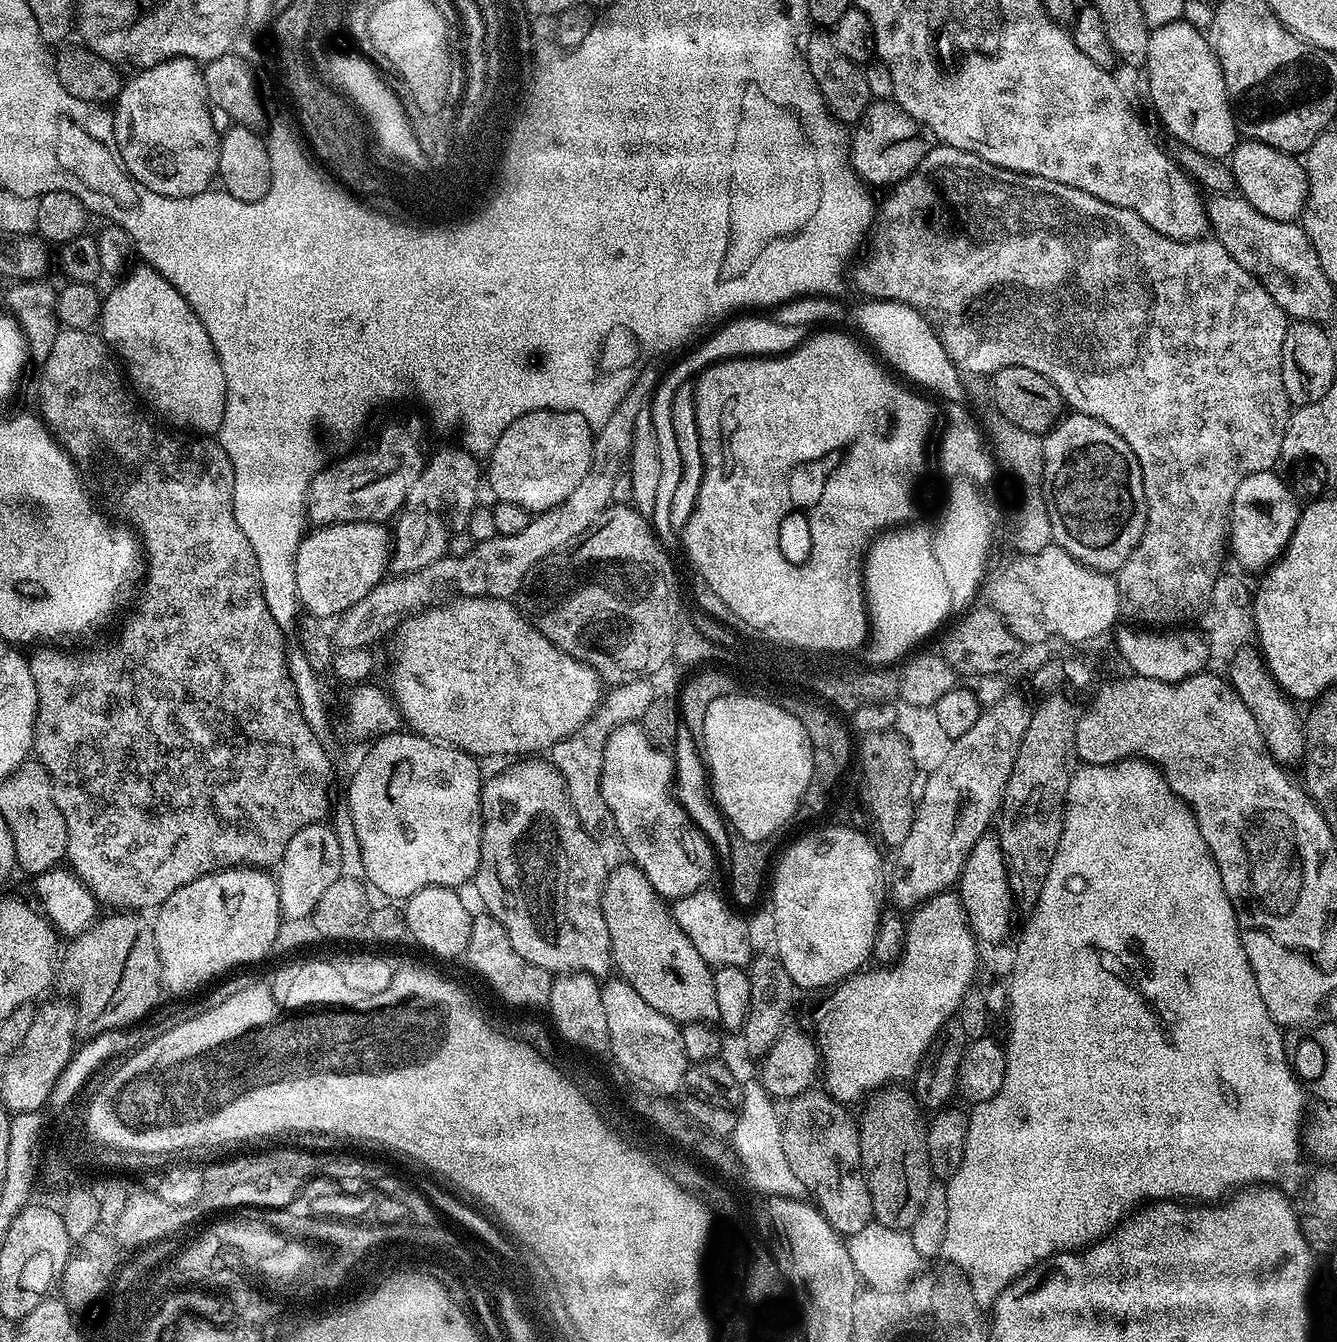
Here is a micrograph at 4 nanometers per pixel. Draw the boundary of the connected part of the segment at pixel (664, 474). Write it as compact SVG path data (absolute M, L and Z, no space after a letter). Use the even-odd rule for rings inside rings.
M746 314L743 316L731 319L734 321L724 325L694 352L674 365L664 378L662 376L659 379L654 393L652 393L649 408L652 414L654 432L658 438L658 457L661 462L661 474L659 475L658 492L650 523L657 536L664 542L670 541L669 539L674 536L674 531L670 526L669 515L673 509L671 507L671 499L674 495L674 490L677 489L680 471L682 470L682 463L678 456L677 443L675 442L672 427L672 399L674 393L676 393L680 384L691 381L696 375L707 369L710 364L715 364L720 360L767 358L772 355L768 348L776 348L776 344L788 344L788 332L784 332L784 326L779 325L774 319L764 314ZM743 316L746 317L742 318ZM754 316L760 317L756 318Z

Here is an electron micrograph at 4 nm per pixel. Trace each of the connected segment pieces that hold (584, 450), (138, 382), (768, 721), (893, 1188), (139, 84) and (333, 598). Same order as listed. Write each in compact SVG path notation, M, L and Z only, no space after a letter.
M538 410L530 414L522 414L498 438L494 450L486 457L486 484L492 487L495 499L499 502L510 502L514 506L522 506L529 514L545 512L570 498L574 494L578 482L586 478L592 467L592 442L594 428L582 418L582 414L573 412L551 412Z
M139 267L134 268L109 296L103 297L98 321L99 335L122 361L131 387L153 413L161 412L170 423L180 427L177 429L192 434L219 433L226 410L226 374L222 374L222 362L218 362L214 342L210 342L206 326L202 326L198 314L194 314L182 294L178 294L178 290L174 290L174 286L170 286L170 282L166 282L166 278L154 269Z
M755 694L746 695L726 695L710 702L702 751L716 804L732 823L731 831L742 838L768 842L799 813L814 758L810 738L796 714L770 702L760 704Z
M883 1086L867 1097L868 1105L858 1116L860 1167L872 1203L875 1223L897 1230L911 1230L914 1218L934 1183L927 1152L927 1127L915 1095L904 1086Z
M176 56L173 60L163 60L158 66L141 68L135 75L133 80L123 81L112 112L114 134L126 170L143 188L163 196L193 196L209 191L220 170L221 133L216 132L216 124L212 121L214 108L208 99L204 68L195 60Z
M375 520L330 524L312 531L298 546L296 598L299 607L312 616L339 618L389 575L394 536L387 523Z

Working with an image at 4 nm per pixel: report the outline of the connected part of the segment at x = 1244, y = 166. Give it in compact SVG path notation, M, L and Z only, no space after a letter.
M1241 139L1230 157L1232 176L1236 179L1235 191L1243 196L1258 214L1266 214L1266 218L1274 218L1278 222L1287 224L1299 221L1304 215L1304 203L1308 200L1308 173L1304 165L1293 153L1283 152L1274 146L1266 146L1266 142Z

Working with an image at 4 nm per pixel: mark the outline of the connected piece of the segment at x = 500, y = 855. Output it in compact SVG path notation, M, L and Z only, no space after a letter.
M524 758L519 762L512 762L505 772L496 772L492 777L485 779L483 781L482 787L480 789L480 817L483 818L482 822L482 838L480 839L480 865L476 871L474 877L474 885L476 884L476 896L478 899L484 903L483 911L489 916L493 916L497 922L499 922L502 927L508 931L508 937L510 938L510 946L514 946L514 950L518 950L518 954L522 954L522 958L526 958L526 962L534 962L534 966L542 966L548 972L553 974L567 974L569 972L586 972L597 978L604 978L609 975L610 969L613 967L612 962L612 947L610 946L610 930L606 930L606 918L602 914L602 894L604 893L604 882L608 879L608 874L610 871L610 864L604 861L604 852L600 847L602 847L601 841L596 840L590 834L586 834L586 830L582 830L582 822L578 822L578 814L574 814L574 806L570 802L568 797L568 787L566 782L562 778L562 774L557 770L551 759L548 758Z

